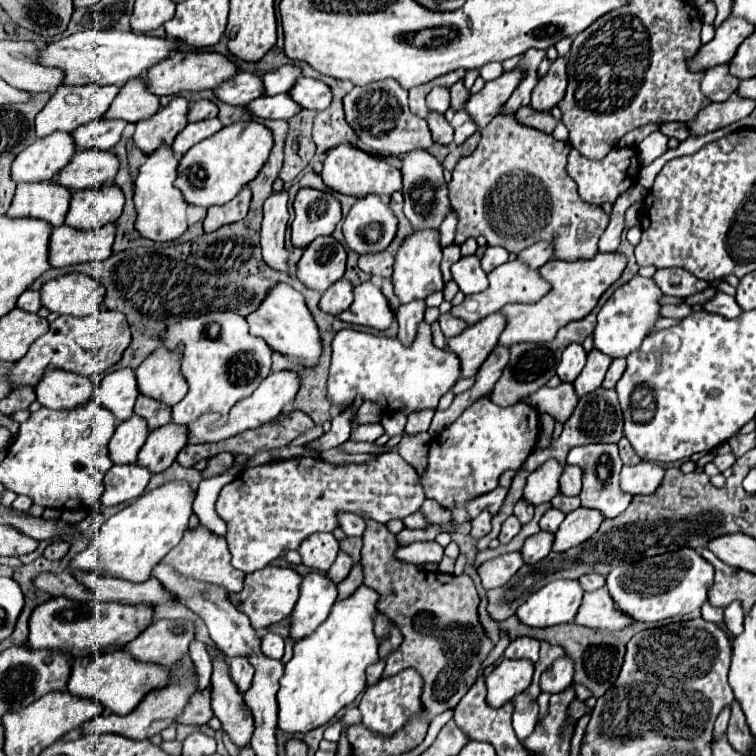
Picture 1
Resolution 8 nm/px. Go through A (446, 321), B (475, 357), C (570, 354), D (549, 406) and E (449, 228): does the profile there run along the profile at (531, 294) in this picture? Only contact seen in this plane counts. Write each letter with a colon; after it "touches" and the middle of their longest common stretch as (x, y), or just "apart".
A: touches (459, 317)
B: touches (483, 318)
C: apart
D: apart
E: apart

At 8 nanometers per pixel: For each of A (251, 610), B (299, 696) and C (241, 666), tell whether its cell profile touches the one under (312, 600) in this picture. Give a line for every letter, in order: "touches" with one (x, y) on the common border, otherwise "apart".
A: touches (298, 598)
B: touches (318, 625)
C: apart

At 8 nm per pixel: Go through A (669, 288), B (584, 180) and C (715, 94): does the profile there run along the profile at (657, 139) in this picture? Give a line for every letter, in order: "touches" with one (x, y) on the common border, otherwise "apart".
A: apart
B: touches (637, 156)
C: apart

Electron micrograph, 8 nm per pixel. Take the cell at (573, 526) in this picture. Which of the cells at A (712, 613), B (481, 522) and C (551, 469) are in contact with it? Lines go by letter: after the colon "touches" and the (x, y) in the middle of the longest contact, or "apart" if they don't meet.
A: apart
B: apart
C: apart

